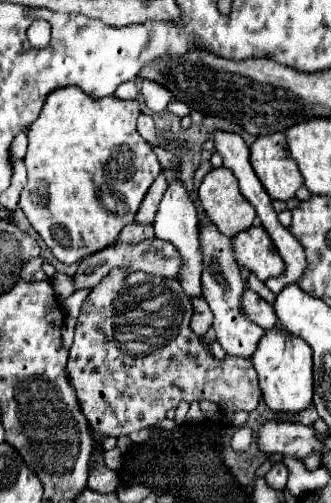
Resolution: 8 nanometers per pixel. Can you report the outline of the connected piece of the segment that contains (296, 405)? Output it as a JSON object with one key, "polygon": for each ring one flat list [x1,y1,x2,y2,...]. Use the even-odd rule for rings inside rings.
{"polygon":[[270,328,252,354,264,402,274,412,300,412,312,404,312,348,284,328]]}

